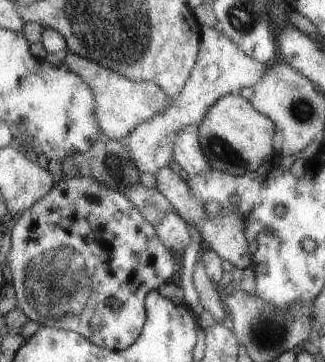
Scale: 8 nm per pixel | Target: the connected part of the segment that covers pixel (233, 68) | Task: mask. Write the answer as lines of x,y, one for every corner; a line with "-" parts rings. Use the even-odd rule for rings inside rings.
202,27
202,45
199,45
199,55
195,67
191,69
191,75
183,90
177,95
165,111
158,115
153,115
147,121
141,121
127,137
121,139
123,147
127,149
127,155
131,163
139,169
139,172
155,174
161,167
170,165
173,160
173,143
175,135
183,131
189,123
199,126
203,123
207,109
211,107
217,99
228,94
238,94
243,88
255,86
267,71
267,63
259,63
257,59
249,57
231,39
221,35
219,31
211,27

